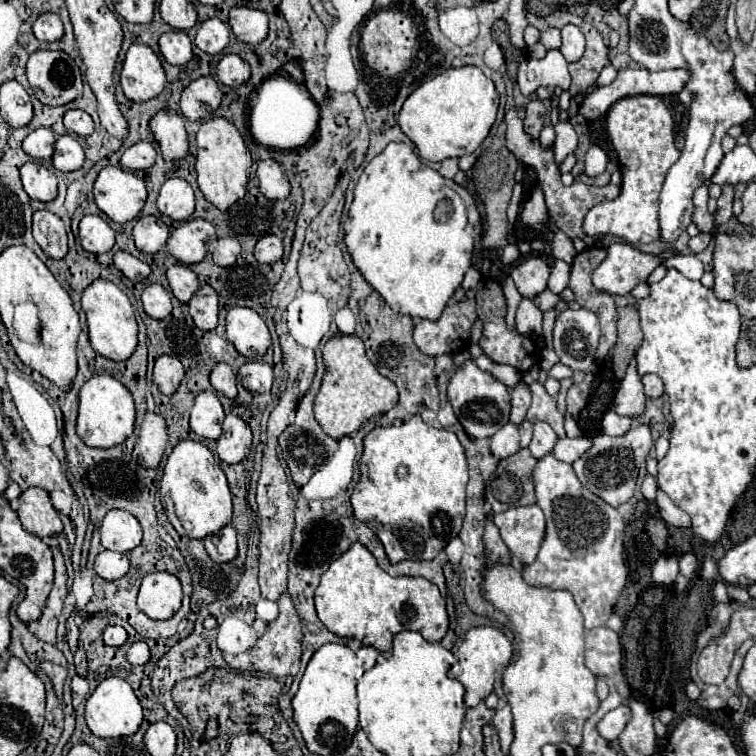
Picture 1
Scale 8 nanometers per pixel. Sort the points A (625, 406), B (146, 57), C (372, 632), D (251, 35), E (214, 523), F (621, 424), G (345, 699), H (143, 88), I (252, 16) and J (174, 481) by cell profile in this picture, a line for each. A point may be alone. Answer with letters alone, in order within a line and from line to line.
A
B H
C
D I
E J
F
G

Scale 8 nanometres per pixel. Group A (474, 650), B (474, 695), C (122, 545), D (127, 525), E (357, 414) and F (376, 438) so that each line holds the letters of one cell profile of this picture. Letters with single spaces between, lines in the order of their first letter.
A B
C D
E
F

